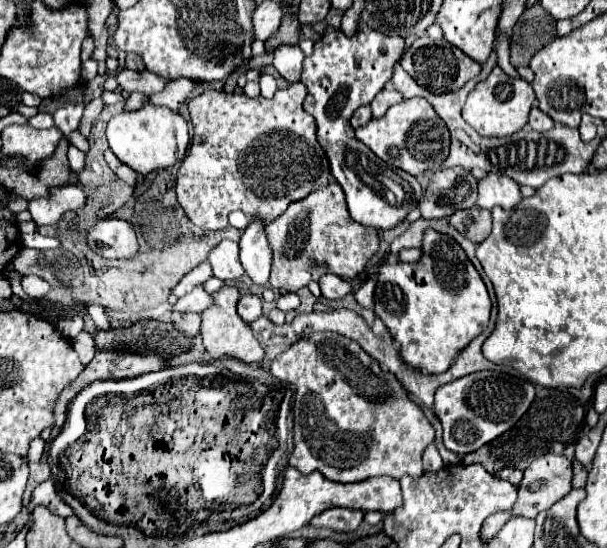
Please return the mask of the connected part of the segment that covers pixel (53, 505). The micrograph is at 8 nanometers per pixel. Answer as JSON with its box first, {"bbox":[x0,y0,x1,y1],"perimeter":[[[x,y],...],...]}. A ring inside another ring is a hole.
{"bbox":[29,481,73,517],"perimeter":[[[43,481],[39,487],[33,489],[31,493],[31,499],[29,499],[29,517],[33,515],[33,509],[35,507],[49,507],[53,513],[61,515],[61,517],[69,517],[73,515],[71,507],[63,503],[63,499],[55,493],[55,487],[53,487],[53,481]]]}

